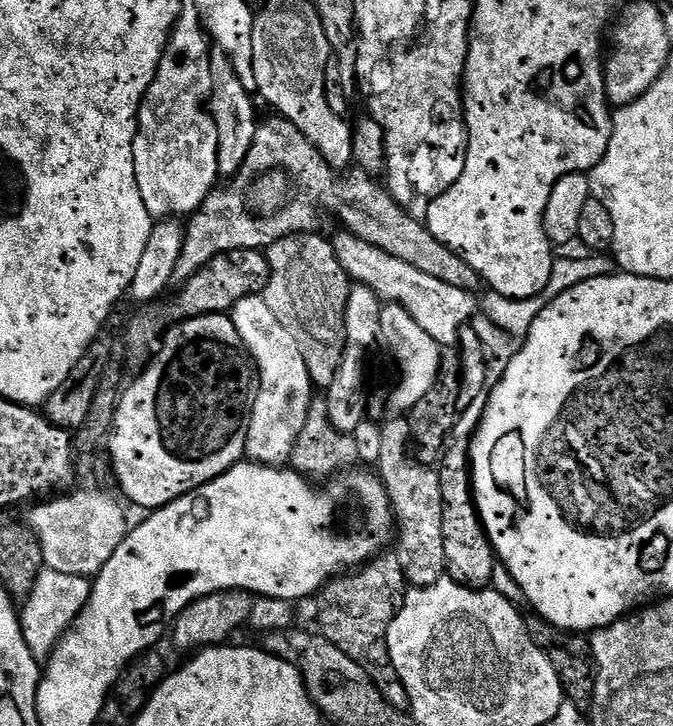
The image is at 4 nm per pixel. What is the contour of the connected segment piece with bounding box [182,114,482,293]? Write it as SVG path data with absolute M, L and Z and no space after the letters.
M276 114L274 118L270 118L266 121L264 119L257 125L256 132L254 134L254 142L251 143L250 151L246 156L246 162L240 167L235 176L231 177L231 180L227 183L228 188L219 187L213 189L210 195L203 200L202 206L189 217L187 224L185 225L184 239L192 240L192 244L183 244L182 252L188 252L188 260L200 260L201 266L208 265L214 257L218 254L228 253L230 250L238 249L265 249L272 245L276 241L280 241L284 237L292 236L294 233L304 232L316 232L320 222L320 212L322 207L326 208L332 215L336 216L337 220L341 223L340 226L347 232L354 234L360 241L368 242L370 245L374 245L384 253L390 254L391 257L399 258L402 262L407 262L410 266L414 266L416 270L421 270L422 274L428 274L432 278L436 278L440 282L446 282L447 285L455 286L458 289L462 289L464 292L475 293L477 287L481 287L482 281L480 275L465 262L462 257L451 251L444 243L438 242L432 234L430 234L427 225L420 219L416 220L410 216L409 212L403 205L397 203L395 199L387 192L387 189L380 183L376 184L375 180L369 173L365 172L361 168L352 168L348 171L340 173L337 169L330 167L321 156L321 152L309 142L304 134L292 122L283 116Z

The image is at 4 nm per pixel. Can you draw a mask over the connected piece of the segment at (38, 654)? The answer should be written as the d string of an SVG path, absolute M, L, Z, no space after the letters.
M44 568L38 574L37 581L34 582L34 590L30 591L18 612L26 646L30 648L30 654L34 654L36 660L47 661L56 648L56 643L63 638L65 632L78 618L80 611L86 606L91 593L92 580L87 576L58 574L58 570L49 568Z

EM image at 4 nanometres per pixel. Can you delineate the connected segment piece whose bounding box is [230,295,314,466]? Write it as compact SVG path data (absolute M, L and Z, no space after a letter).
M263 295L247 296L232 307L231 318L238 334L244 343L255 371L258 373L258 383L254 388L252 410L248 418L248 433L244 451L249 461L269 466L284 466L292 459L294 442L298 442L298 434L302 434L302 426L306 426L308 411L314 399L314 385L306 370L306 362L302 362L302 350L298 350L296 339L274 318L270 306L266 306Z

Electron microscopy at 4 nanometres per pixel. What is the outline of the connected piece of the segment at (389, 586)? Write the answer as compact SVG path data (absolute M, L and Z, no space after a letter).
M381 554L369 560L359 570L351 574L341 574L328 581L319 593L320 625L319 631L342 654L350 654L366 674L378 686L378 690L390 702L390 706L401 710L408 708L406 686L398 678L388 653L388 627L404 605L406 581L400 560L395 554Z

